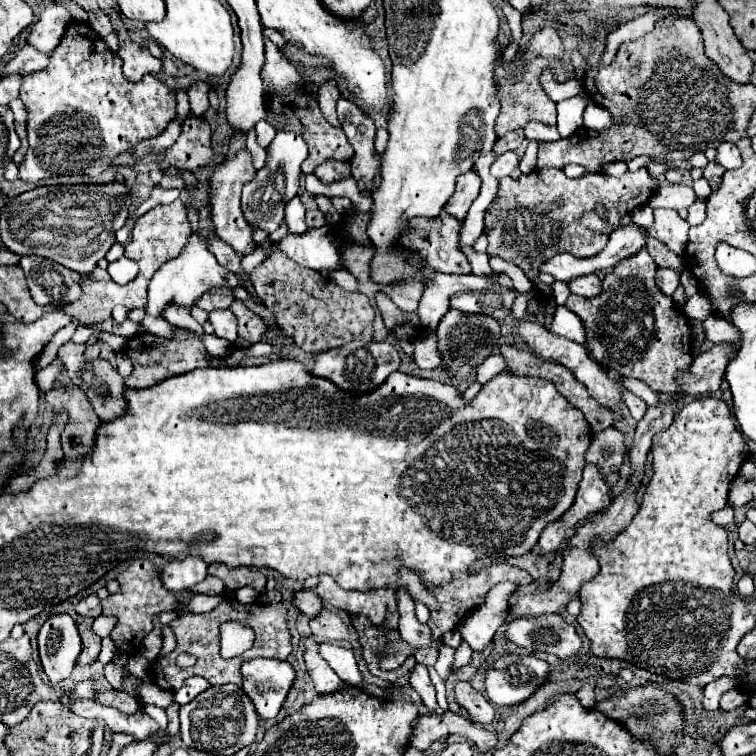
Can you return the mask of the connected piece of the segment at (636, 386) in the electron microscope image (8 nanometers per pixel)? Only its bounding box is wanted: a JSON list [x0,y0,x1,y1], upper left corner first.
[622,379,660,407]

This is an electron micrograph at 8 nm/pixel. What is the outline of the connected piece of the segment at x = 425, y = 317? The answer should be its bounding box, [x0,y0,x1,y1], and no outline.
[418,273,498,331]

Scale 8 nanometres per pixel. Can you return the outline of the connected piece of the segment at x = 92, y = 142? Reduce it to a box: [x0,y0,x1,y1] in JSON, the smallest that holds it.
[18,21,176,183]

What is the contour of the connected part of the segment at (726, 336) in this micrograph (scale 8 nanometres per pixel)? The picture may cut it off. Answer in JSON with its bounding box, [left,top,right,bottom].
[702,321,738,343]

